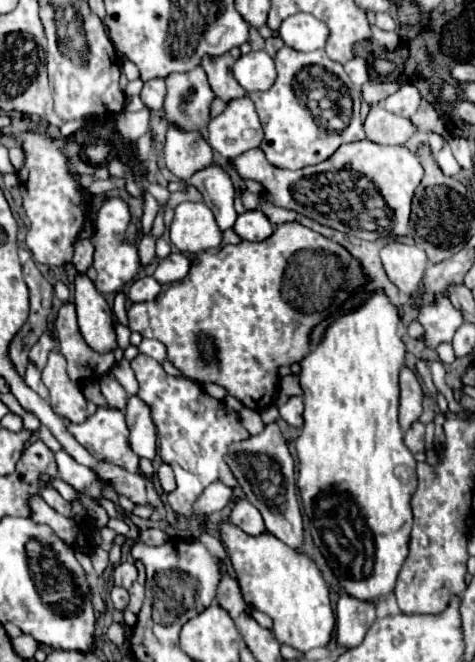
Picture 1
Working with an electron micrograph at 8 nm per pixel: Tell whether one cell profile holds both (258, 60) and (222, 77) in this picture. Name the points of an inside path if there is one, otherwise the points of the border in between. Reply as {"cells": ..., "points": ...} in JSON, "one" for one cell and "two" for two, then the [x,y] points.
{"cells":"two","points":[[242,55],[233,65],[232,72],[239,85],[246,91],[246,94]]}

